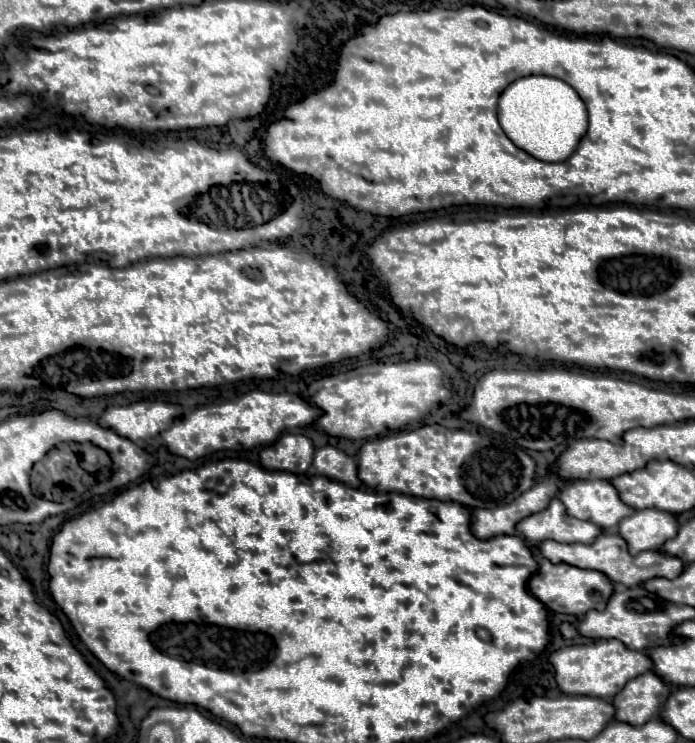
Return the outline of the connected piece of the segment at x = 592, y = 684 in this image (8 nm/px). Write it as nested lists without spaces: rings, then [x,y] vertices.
[[[601,640],[593,644],[565,646],[549,656],[549,664],[555,668],[555,682],[561,692],[593,698],[615,696],[631,678],[649,672],[653,666],[643,652],[629,650],[619,640]]]

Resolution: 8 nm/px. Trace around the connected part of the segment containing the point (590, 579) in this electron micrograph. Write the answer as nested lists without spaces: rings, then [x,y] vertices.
[[[545,558],[539,560],[539,568],[529,578],[527,588],[537,600],[541,600],[547,606],[547,610],[561,612],[561,614],[573,614],[577,618],[589,610],[605,608],[605,604],[613,592],[613,584],[603,574],[599,574],[595,570],[581,570],[581,568],[567,566],[567,564],[551,564]]]

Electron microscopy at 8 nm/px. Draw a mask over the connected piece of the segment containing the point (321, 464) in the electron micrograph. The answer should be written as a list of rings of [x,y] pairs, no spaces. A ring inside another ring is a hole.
[[[325,446],[315,452],[311,472],[337,480],[337,482],[343,482],[351,488],[361,488],[361,480],[357,478],[355,460],[351,456],[347,456],[345,452],[331,448],[331,446]]]

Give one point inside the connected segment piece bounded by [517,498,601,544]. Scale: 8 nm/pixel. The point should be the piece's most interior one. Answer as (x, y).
(553, 523)

